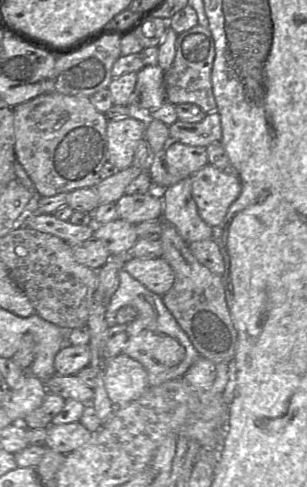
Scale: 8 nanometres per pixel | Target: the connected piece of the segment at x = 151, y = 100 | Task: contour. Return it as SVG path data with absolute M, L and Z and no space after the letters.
M144 66L137 72L137 83L130 106L148 114L166 100L164 71L158 66Z

